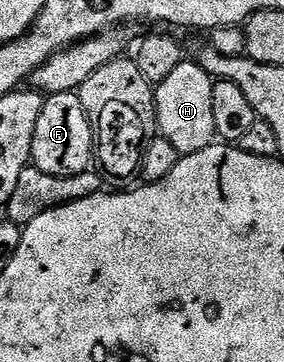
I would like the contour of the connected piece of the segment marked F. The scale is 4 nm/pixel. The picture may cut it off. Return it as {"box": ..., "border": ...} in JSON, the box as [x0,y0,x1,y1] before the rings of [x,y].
{"box":[30,92,95,176],"border":[[[65,92],[46,96],[44,110],[40,110],[40,118],[36,121],[36,134],[32,134],[30,158],[33,167],[53,176],[75,176],[87,171],[95,156],[94,127],[84,110],[81,95]]]}

